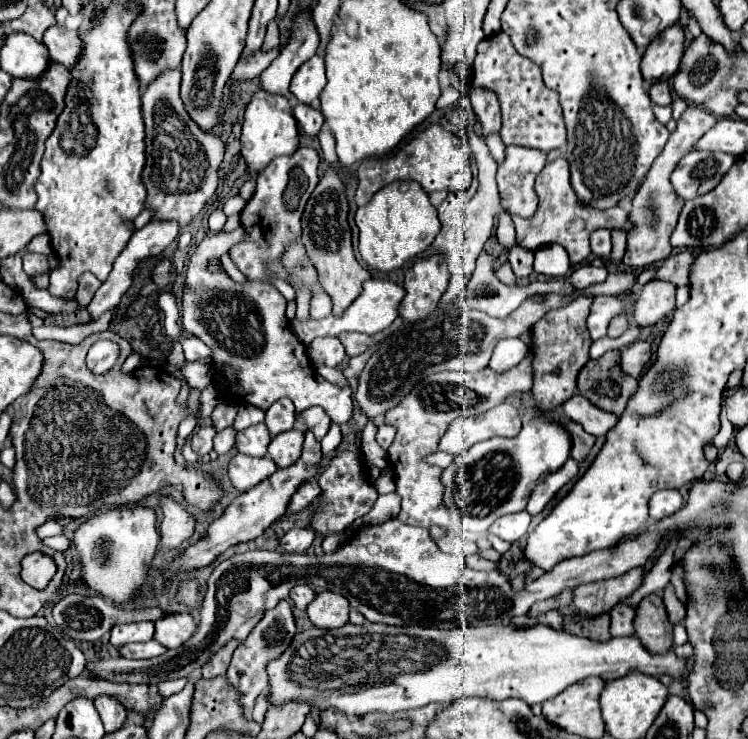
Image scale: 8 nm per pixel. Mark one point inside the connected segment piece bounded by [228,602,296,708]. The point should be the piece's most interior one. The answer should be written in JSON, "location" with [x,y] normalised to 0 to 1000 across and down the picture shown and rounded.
{"location":[330,908]}

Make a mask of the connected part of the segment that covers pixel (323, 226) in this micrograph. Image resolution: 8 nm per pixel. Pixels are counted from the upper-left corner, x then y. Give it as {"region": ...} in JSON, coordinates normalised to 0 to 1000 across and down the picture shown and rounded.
{"region":[[[439,227],[425,252],[420,254],[420,263],[409,273],[409,284],[404,290],[404,322],[401,327],[409,336],[412,349],[425,365],[428,387],[439,395],[444,403],[444,425],[460,425],[463,414],[479,403],[484,395],[484,384],[495,376],[495,368],[484,363],[471,341],[471,314],[465,306],[465,273],[463,273],[463,249],[455,241],[452,227]]]}

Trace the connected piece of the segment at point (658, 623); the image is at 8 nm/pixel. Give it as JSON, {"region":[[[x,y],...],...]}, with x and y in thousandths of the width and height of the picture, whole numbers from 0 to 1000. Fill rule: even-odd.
{"region":[[[866,804],[850,820],[848,853],[856,869],[869,882],[888,882],[898,877],[898,842],[882,804]]]}

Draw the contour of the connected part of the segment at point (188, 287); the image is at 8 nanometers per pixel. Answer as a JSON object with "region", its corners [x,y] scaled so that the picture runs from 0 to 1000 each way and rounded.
{"region":[[[321,304],[307,315],[294,314],[289,319],[274,321],[262,333],[262,344],[254,346],[249,365],[249,384],[243,390],[243,447],[281,468],[286,517],[305,533],[313,533],[313,541],[356,555],[364,544],[388,539],[396,549],[396,560],[404,560],[417,549],[430,549],[444,571],[452,571],[455,576],[468,571],[473,560],[468,525],[455,528],[430,509],[422,509],[409,479],[409,468],[390,452],[390,441],[380,425],[380,401],[358,382],[326,379],[321,384],[313,382],[302,365],[281,368],[281,352],[294,352],[294,346],[305,344],[310,333],[325,326],[326,319],[328,311]]]}

